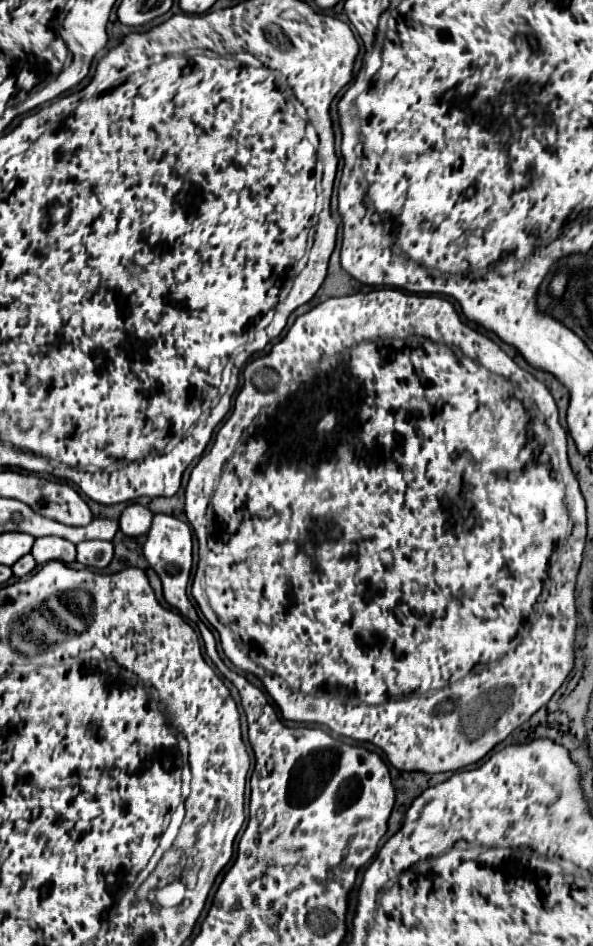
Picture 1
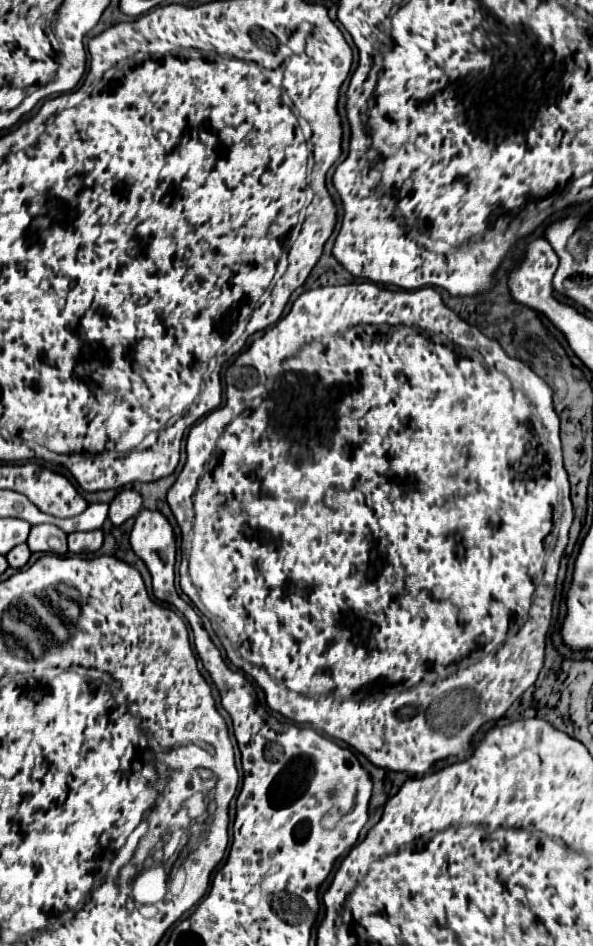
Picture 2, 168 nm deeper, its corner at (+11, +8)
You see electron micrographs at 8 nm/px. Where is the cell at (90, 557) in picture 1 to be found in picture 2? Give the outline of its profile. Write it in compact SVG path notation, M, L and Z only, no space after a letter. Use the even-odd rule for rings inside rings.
M102 529L86 531L86 533L70 533L68 535L68 549L72 553L84 553L84 551L98 551L102 547L104 533Z

